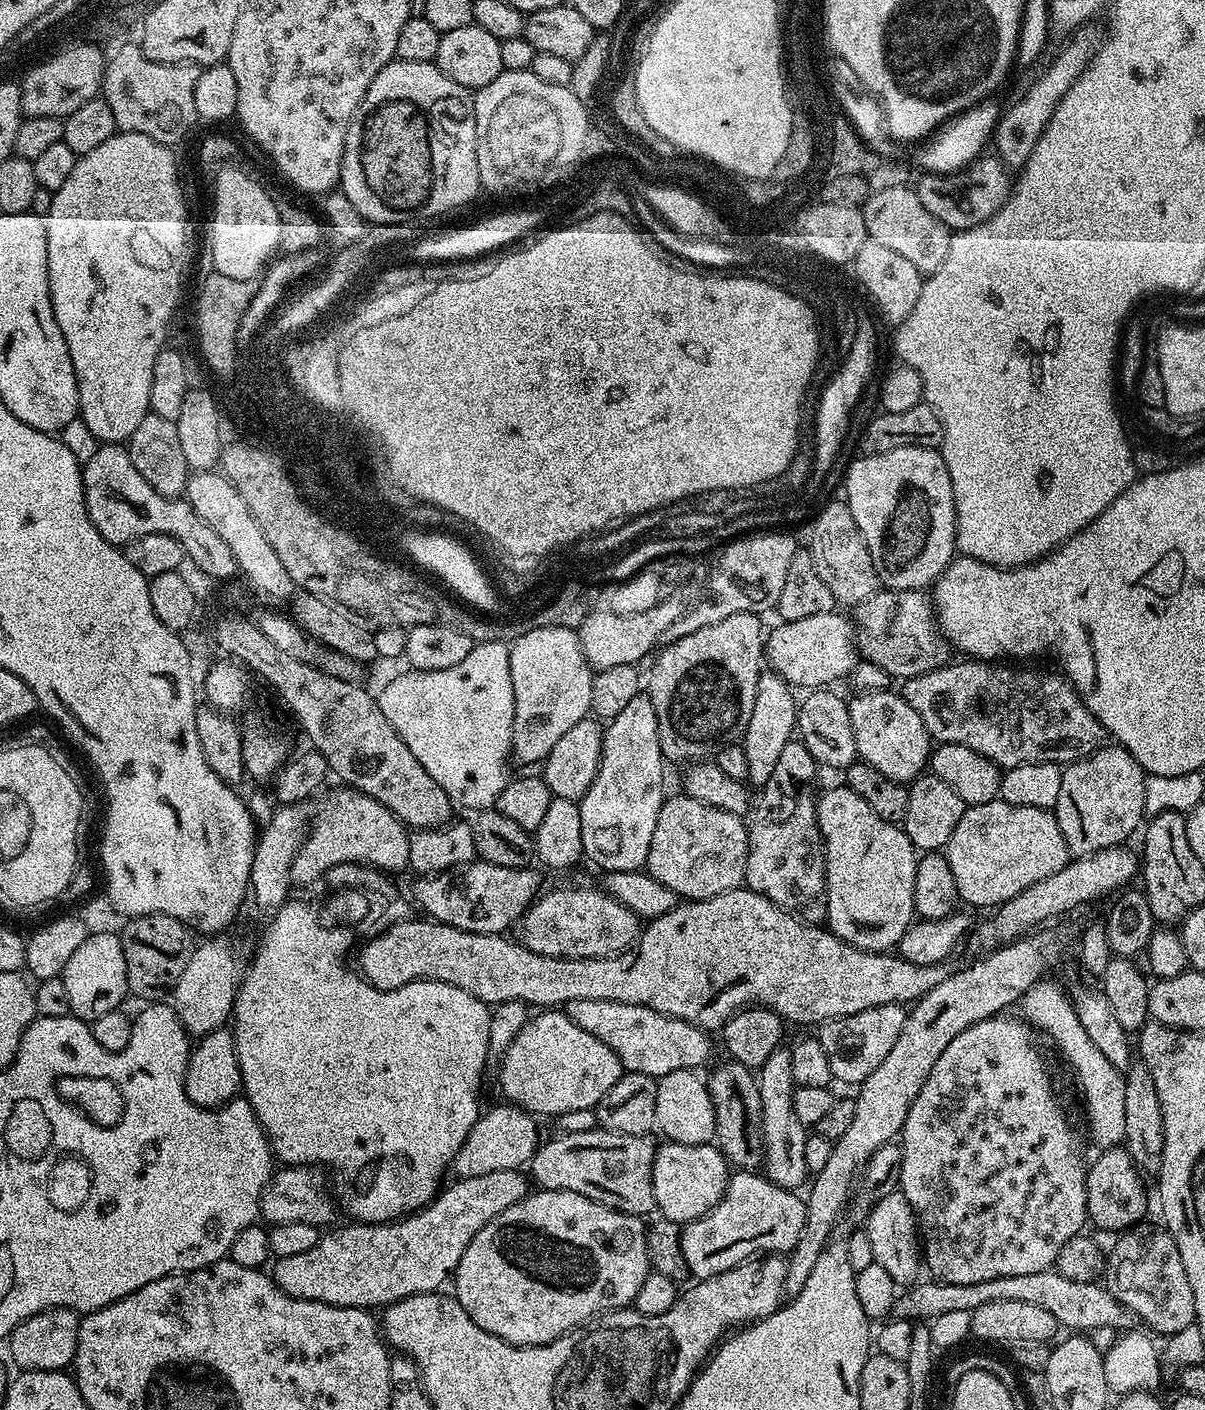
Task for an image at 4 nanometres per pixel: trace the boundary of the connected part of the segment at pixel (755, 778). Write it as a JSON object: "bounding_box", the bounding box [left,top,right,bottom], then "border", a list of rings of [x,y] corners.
{"bounding_box":[742,670,798,786],"border":[[[773,670],[761,671],[754,698],[754,710],[742,737],[749,785],[762,786],[767,782],[778,762],[778,754],[782,754],[782,749],[793,739],[796,732],[798,700],[797,697],[792,697],[792,692],[793,685],[788,684],[779,673]]]}

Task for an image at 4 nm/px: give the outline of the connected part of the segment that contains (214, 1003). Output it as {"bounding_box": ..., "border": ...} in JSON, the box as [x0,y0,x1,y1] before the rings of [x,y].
{"bounding_box":[170,934,249,1038],"border":[[[216,934],[205,940],[208,940],[205,944],[197,943],[193,947],[190,962],[170,993],[172,1009],[178,1014],[185,1030],[196,1038],[229,1023],[232,1004],[236,1001],[236,992],[249,962],[246,952],[244,956],[243,946],[235,944],[228,934]]]}

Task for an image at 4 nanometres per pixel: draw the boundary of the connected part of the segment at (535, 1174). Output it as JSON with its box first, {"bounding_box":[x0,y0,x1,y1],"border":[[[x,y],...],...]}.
{"bounding_box":[530,1126,658,1217],"border":[[[591,1126],[585,1132],[568,1132],[557,1140],[545,1139],[536,1149],[530,1161],[530,1176],[544,1190],[570,1190],[574,1194],[582,1194],[599,1204],[617,1208],[631,1216],[647,1217],[647,1212],[657,1211],[652,1185],[654,1158],[658,1147],[651,1135],[635,1136],[634,1134],[618,1134],[599,1126]]]}

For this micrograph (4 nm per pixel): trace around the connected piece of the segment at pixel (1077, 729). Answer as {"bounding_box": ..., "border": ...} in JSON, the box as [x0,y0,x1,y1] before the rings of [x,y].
{"bounding_box":[903,658,1105,770],"border":[[[975,658],[961,661],[961,664],[949,662],[943,668],[935,668],[903,681],[903,698],[918,714],[918,718],[922,718],[933,741],[966,746],[990,758],[1004,770],[1034,762],[1067,766],[1073,760],[1090,755],[1095,748],[1105,743],[1104,727],[1098,718],[1094,718],[1094,714],[1090,714],[1068,677],[1059,671],[1039,672],[1036,668],[1028,668],[1032,666],[1012,667],[1004,662],[985,662]]]}

